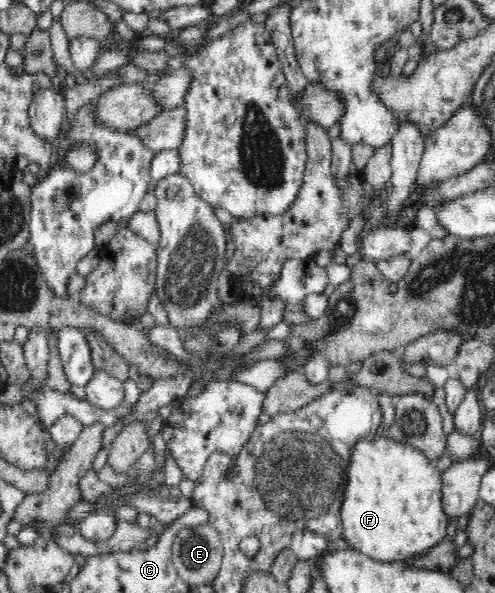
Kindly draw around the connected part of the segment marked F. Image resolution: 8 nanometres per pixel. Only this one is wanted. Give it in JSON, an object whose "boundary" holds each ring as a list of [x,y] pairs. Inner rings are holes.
{"boundary":[[[384,434],[357,441],[348,467],[348,479],[340,517],[343,525],[342,544],[372,560],[404,566],[407,560],[432,549],[446,537],[444,513],[441,506],[442,473],[435,462],[418,449],[389,439]]]}

